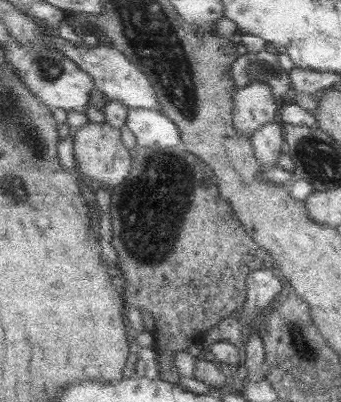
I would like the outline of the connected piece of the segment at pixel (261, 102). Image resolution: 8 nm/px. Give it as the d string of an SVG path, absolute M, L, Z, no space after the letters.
M253 81L250 85L237 90L235 93L235 111L233 117L234 126L240 134L253 134L260 130L266 123L272 123L279 119L281 105L275 99L272 88L267 81Z

